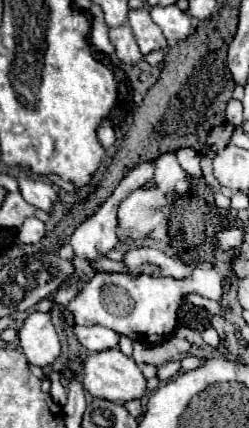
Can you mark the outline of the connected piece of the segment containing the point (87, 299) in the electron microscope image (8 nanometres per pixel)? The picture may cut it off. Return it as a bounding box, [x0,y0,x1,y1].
[68,265,224,345]

